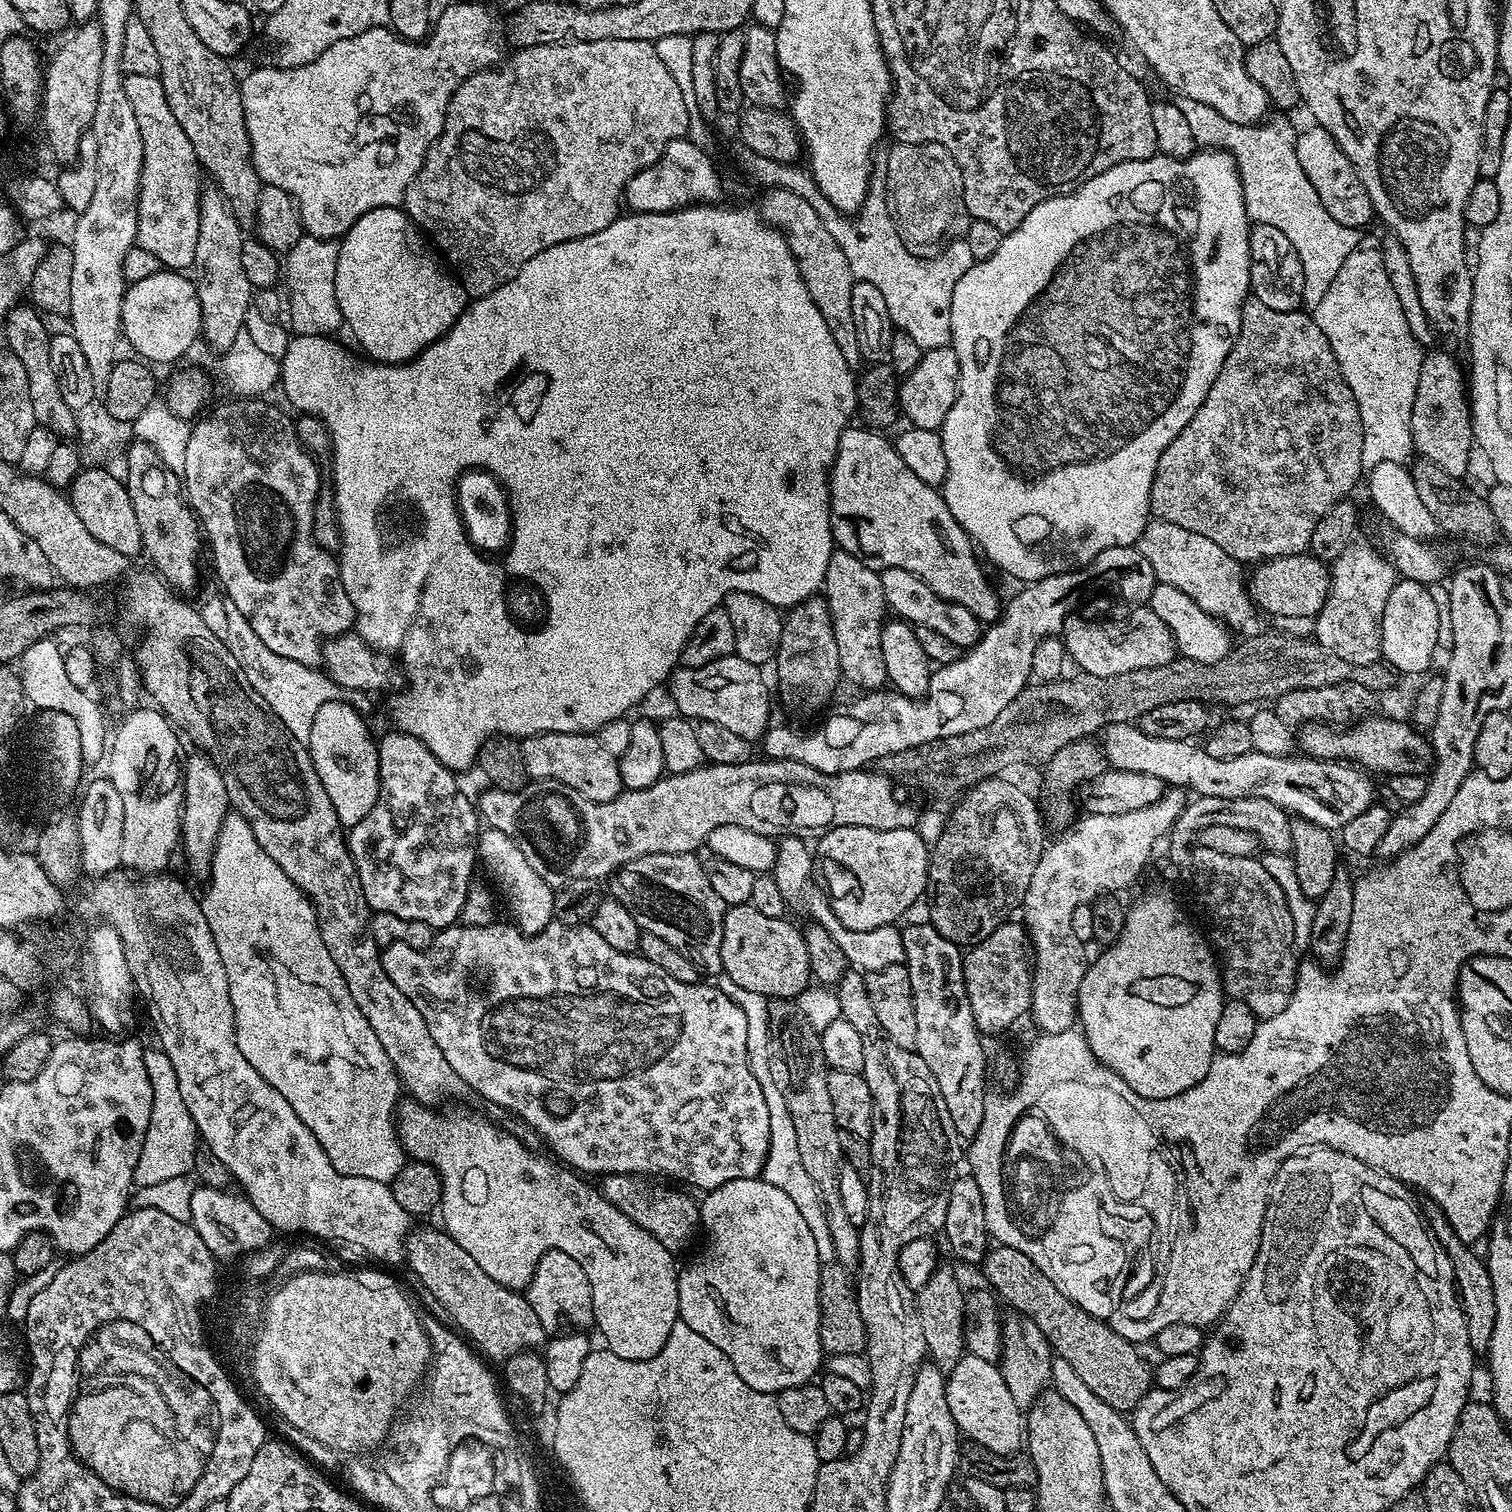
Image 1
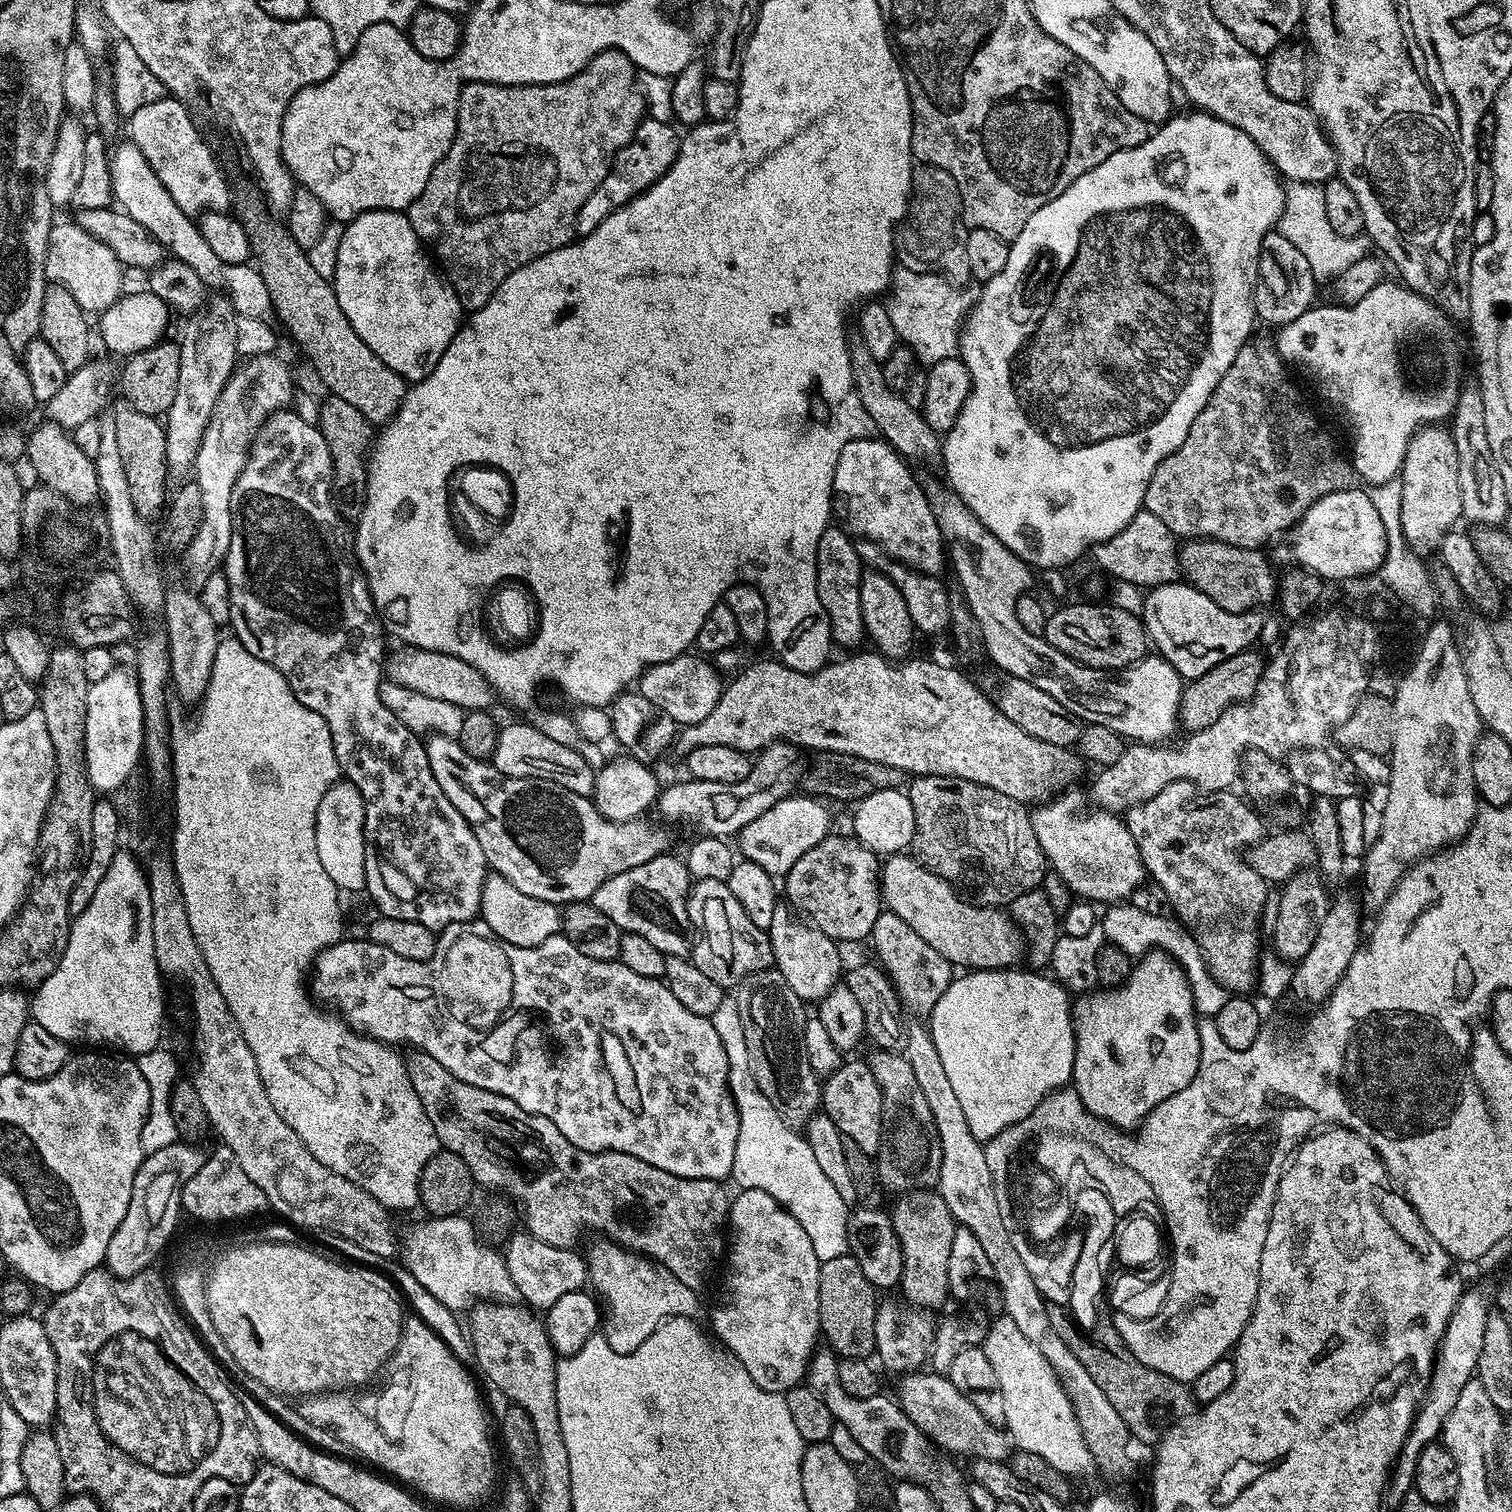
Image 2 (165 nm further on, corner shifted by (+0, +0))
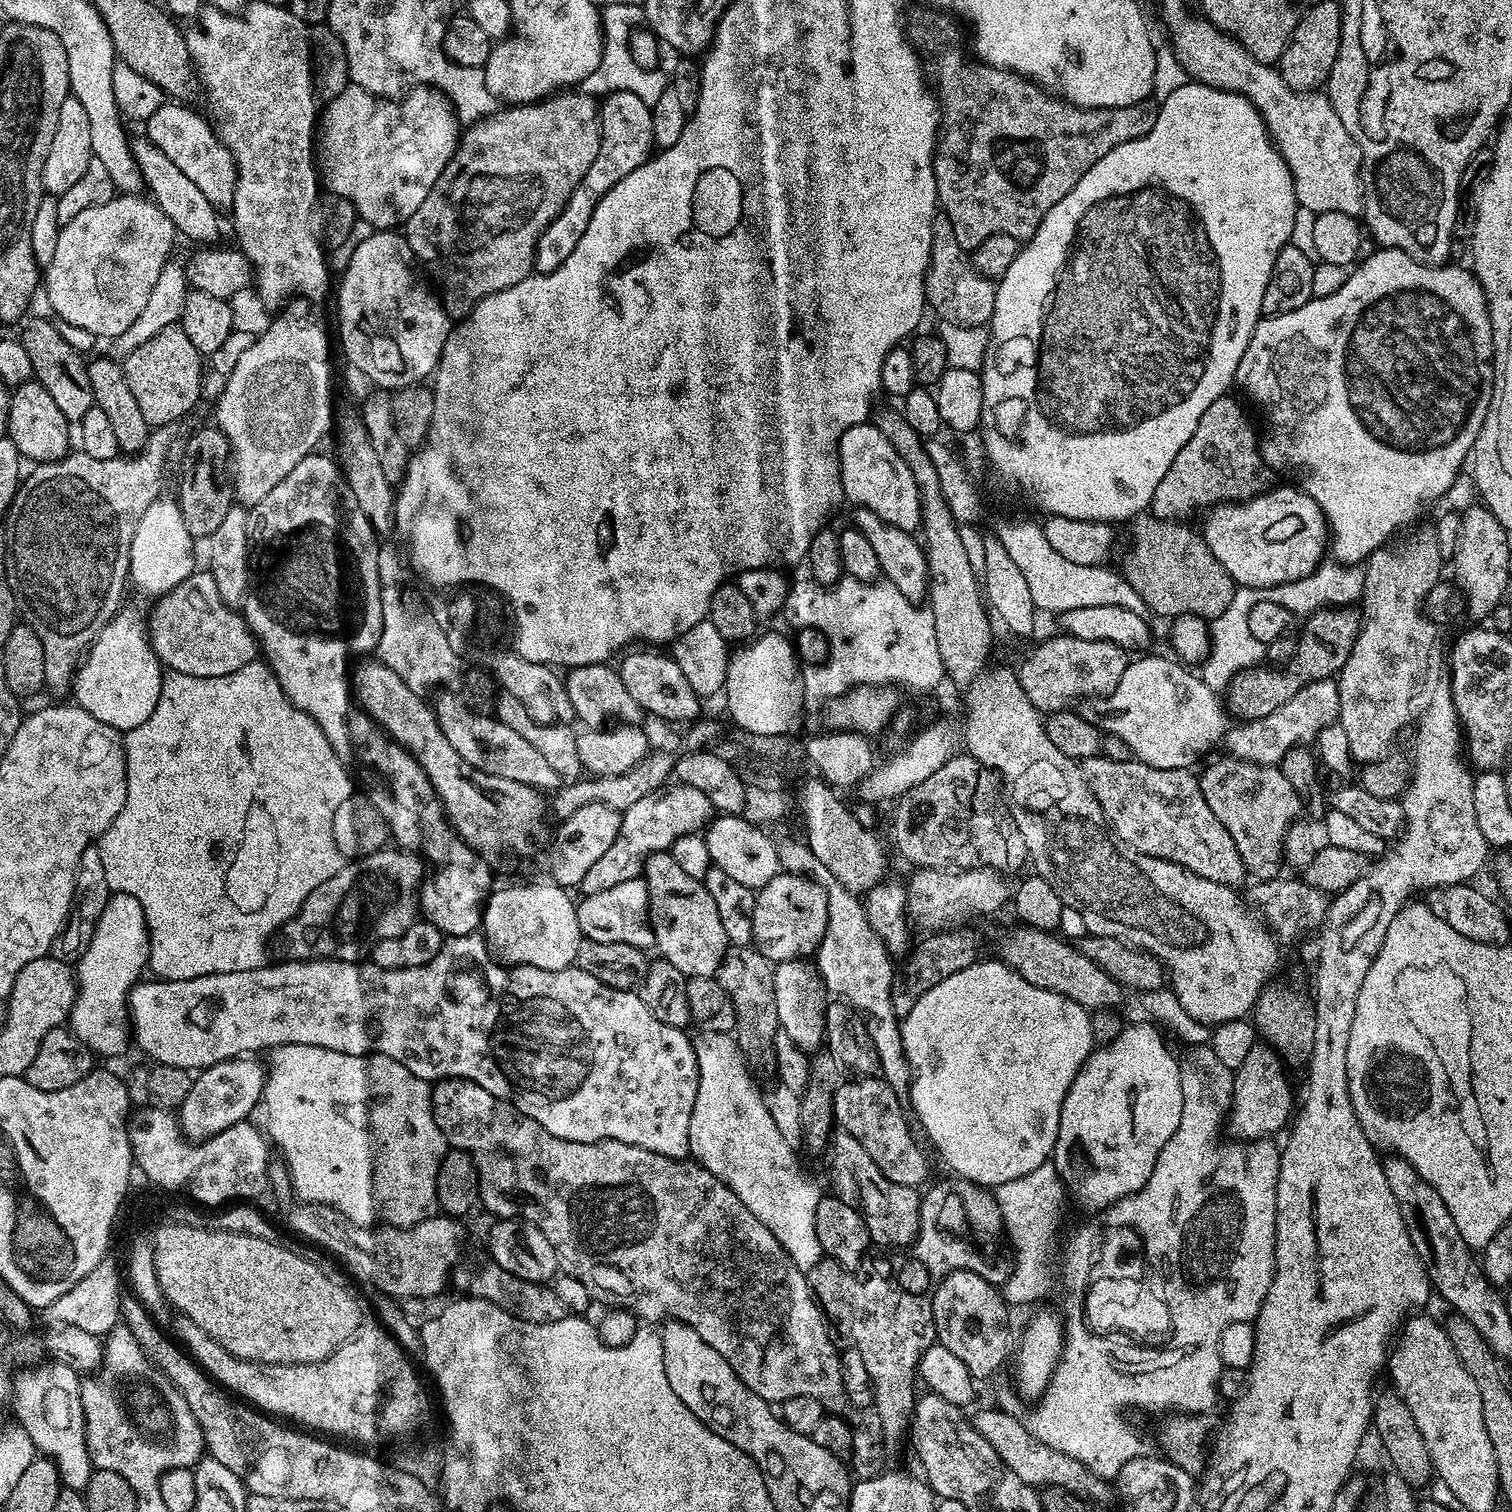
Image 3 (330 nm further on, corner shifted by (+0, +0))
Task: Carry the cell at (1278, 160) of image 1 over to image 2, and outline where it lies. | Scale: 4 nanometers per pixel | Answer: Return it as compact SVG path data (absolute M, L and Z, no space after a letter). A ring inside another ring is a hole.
M1292 182L1284 189L1284 212L1280 216L1278 231L1290 238L1298 250L1310 262L1310 270L1316 275L1317 283L1335 281L1344 271L1350 269L1354 262L1367 257L1370 250L1370 241L1367 235L1343 236L1330 226L1330 218L1326 218L1326 198L1324 189L1319 184L1310 182Z

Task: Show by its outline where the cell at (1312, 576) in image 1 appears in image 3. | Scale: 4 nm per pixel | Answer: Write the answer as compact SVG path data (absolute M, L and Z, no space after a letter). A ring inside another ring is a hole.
M1141 514L1131 521L1132 540L1136 543L1136 552L1128 550L1123 553L1123 556L1128 559L1128 568L1132 568L1132 576L1140 576L1140 572L1144 572L1144 576L1152 576L1152 580L1168 580L1168 576L1164 576L1164 572L1172 572L1172 588L1164 588L1164 584L1160 584L1160 588L1140 588L1137 594L1142 598L1144 607L1149 613L1157 612L1160 616L1177 618L1188 613L1203 618L1220 616L1222 610L1226 610L1226 606L1230 606L1230 598L1236 593L1237 585L1232 583L1232 576L1226 574L1226 570L1218 562L1218 558L1214 558L1214 554L1210 554L1203 535L1197 531L1196 533L1191 532L1190 529L1183 528L1180 524L1183 523L1157 520L1148 514Z

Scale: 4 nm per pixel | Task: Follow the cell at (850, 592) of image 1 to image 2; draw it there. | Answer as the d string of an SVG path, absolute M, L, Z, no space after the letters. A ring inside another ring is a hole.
M829 526L822 534L820 555L816 564L816 581L818 596L822 598L822 606L830 618L833 641L839 647L841 644L844 648L852 648L848 650L856 650L863 645L860 643L865 643L866 640L860 597L860 580L865 569L856 549L857 541L847 531L845 532L836 526Z

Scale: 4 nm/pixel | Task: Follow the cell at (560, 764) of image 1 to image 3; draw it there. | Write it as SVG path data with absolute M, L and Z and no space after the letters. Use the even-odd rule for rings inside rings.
M444 690L434 700L436 721L442 726L442 732L446 738L450 738L450 744L478 770L486 774L494 774L502 778L510 778L514 782L529 784L531 788L541 790L556 790L561 787L562 777L546 757L539 750L534 750L518 730L510 730L495 715L481 714L473 710L467 703L456 704L456 696L452 690ZM441 695L441 696L440 696Z

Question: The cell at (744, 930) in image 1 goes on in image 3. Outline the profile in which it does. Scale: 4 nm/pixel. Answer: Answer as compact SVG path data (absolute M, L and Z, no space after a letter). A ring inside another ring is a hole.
M671 851L664 852L664 864L660 868L648 861L644 864L642 879L648 888L648 919L656 939L655 947L685 978L715 977L730 947L726 930L722 930L722 918L718 918L718 906L714 906L714 898L710 898L703 880L690 878L674 858L668 860L670 856Z

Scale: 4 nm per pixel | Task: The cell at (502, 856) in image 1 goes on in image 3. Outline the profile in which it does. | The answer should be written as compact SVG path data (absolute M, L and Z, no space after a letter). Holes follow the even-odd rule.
M545 882L545 884L534 884L532 886L524 886L519 890L514 887L510 886L502 891L499 890L497 892L491 893L488 899L485 901L484 905L484 914L481 920L481 929L485 940L489 943L489 947L505 962L509 965L515 966L517 964L524 964L524 965L532 965L538 966L539 969L544 970L562 970L568 967L573 967L575 965L575 961L578 954L578 946L581 945L583 940L583 936L581 934L581 928L578 926L578 916L576 910L576 902L575 899L571 899L571 893L561 886Z

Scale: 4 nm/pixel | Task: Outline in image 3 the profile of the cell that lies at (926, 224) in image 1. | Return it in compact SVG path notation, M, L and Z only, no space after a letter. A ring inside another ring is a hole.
M946 218L937 219L932 226L932 258L928 263L928 275L924 277L924 298L946 324L967 328L984 328L991 325L994 314L996 284L972 267L965 249L954 238L952 223Z

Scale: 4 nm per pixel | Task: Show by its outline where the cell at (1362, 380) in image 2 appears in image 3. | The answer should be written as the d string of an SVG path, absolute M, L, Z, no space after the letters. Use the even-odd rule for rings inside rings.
M1377 247L1375 251L1373 256L1365 255L1347 273L1345 284L1336 293L1310 299L1306 306L1298 306L1298 310L1260 319L1242 354L1242 362L1238 362L1235 379L1237 385L1244 384L1245 390L1252 392L1257 406L1268 419L1268 429L1265 432L1263 429L1260 440L1264 463L1273 473L1289 472L1296 479L1293 480L1295 487L1318 502L1328 520L1331 559L1345 566L1367 561L1371 552L1385 547L1399 528L1418 519L1424 504L1451 490L1460 467L1463 464L1465 467L1469 459L1492 401L1492 327L1486 294L1475 275L1467 267L1455 268L1452 262L1443 266L1419 264L1413 256L1407 256L1397 248Z

